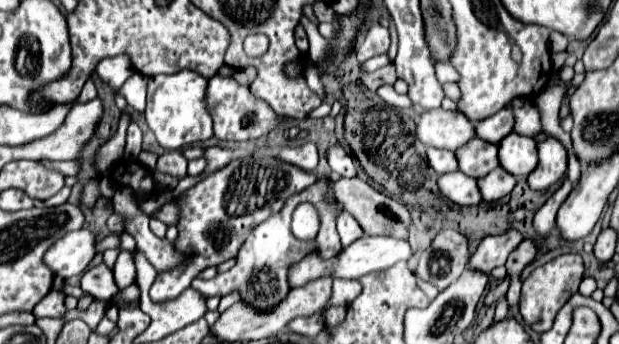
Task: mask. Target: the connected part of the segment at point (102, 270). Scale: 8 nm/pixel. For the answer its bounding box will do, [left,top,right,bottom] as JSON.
[81,263,119,301]

